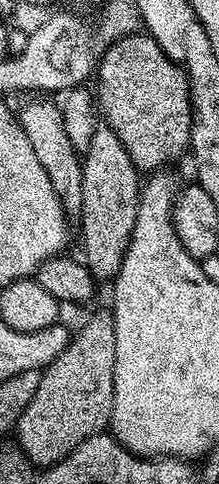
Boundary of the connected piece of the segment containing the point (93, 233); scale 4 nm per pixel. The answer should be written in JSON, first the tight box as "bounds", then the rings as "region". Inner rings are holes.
{"bounds":[78,123,142,281],"region":[[[100,123],[92,135],[82,162],[82,207],[78,214],[84,249],[82,257],[95,280],[110,281],[117,276],[131,243],[136,211],[139,210],[142,178],[119,136],[105,123]]]}

